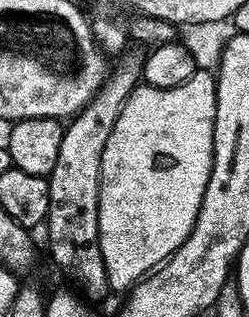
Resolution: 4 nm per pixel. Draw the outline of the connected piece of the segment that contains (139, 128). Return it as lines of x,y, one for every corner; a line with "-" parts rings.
202,68
197,78
183,91
178,93
156,93
154,89
142,87
133,98
125,105
121,118
116,118
115,128
111,133
111,140
107,145
107,156
102,167
101,177
101,243
103,259
106,260
107,275
110,286
114,290
132,290
138,281
145,280
150,273
161,268
170,257
187,243
187,239
193,234
195,223
203,211
203,203
207,199
207,186
211,184
213,174
213,140
215,139
215,123
217,113
217,83
218,78
214,70

